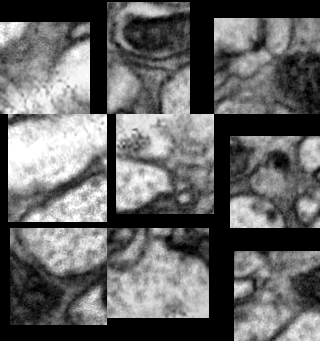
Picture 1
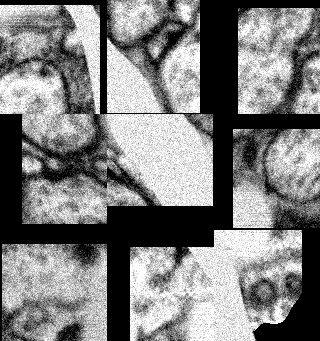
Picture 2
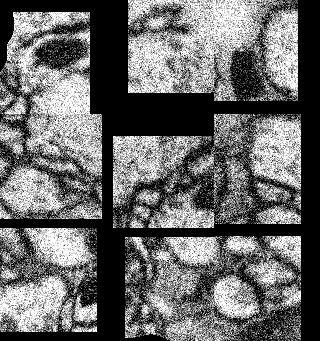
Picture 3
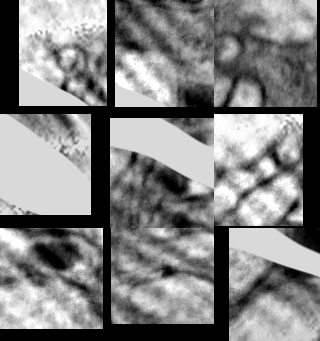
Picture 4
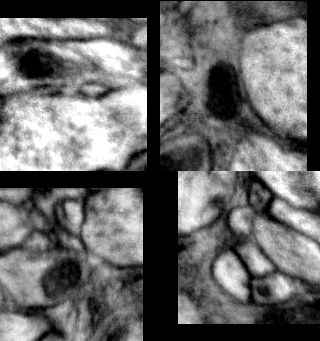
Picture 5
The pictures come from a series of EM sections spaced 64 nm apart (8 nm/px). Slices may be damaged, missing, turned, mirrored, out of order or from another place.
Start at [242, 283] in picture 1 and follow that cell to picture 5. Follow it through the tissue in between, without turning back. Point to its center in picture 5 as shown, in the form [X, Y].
[250, 253]

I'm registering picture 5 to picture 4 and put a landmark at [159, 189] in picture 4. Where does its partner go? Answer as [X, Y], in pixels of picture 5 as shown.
[68, 285]

